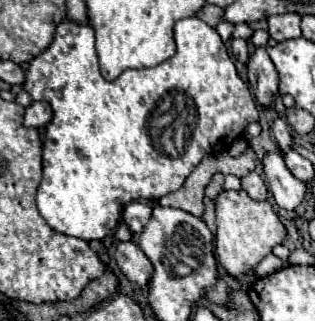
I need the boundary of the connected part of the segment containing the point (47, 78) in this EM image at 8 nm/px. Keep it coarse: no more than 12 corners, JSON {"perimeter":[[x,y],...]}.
{"perimeter":[[64,20],[24,88],[48,100],[36,204],[104,240],[176,192],[256,102],[218,32],[100,76]]}

